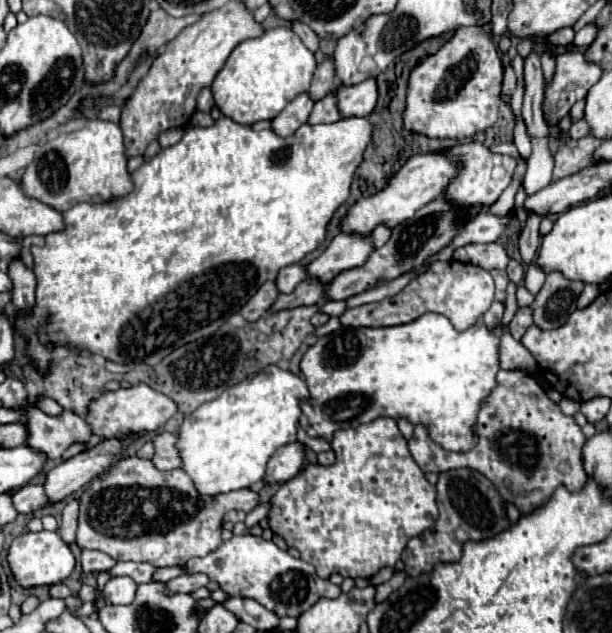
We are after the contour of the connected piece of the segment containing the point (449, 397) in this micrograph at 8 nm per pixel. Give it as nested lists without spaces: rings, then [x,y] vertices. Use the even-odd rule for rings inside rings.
[[[431,312],[419,316],[417,320],[413,320],[409,324],[391,326],[391,328],[345,328],[345,326],[341,326],[339,330],[323,336],[323,338],[319,338],[313,346],[309,346],[309,350],[301,358],[299,368],[301,368],[303,380],[305,380],[307,388],[309,388],[309,396],[307,396],[307,400],[303,400],[303,404],[299,404],[301,406],[301,418],[299,418],[299,422],[301,422],[303,430],[309,436],[313,436],[313,438],[325,438],[329,442],[333,438],[333,432],[337,432],[341,428],[357,428],[359,424],[367,424],[367,422],[371,422],[375,418],[381,418],[381,416],[389,416],[389,418],[395,418],[395,420],[405,418],[413,426],[415,424],[427,426],[431,440],[435,440],[435,444],[439,444],[441,448],[445,448],[449,452],[467,452],[467,450],[471,450],[475,446],[475,440],[473,440],[473,418],[479,412],[481,400],[493,390],[493,386],[495,386],[495,374],[499,372],[499,338],[501,338],[501,332],[503,332],[503,328],[497,328],[495,332],[491,332],[481,322],[475,324],[475,326],[471,326],[465,332],[457,332],[453,328],[453,324],[445,316],[431,314]]]

